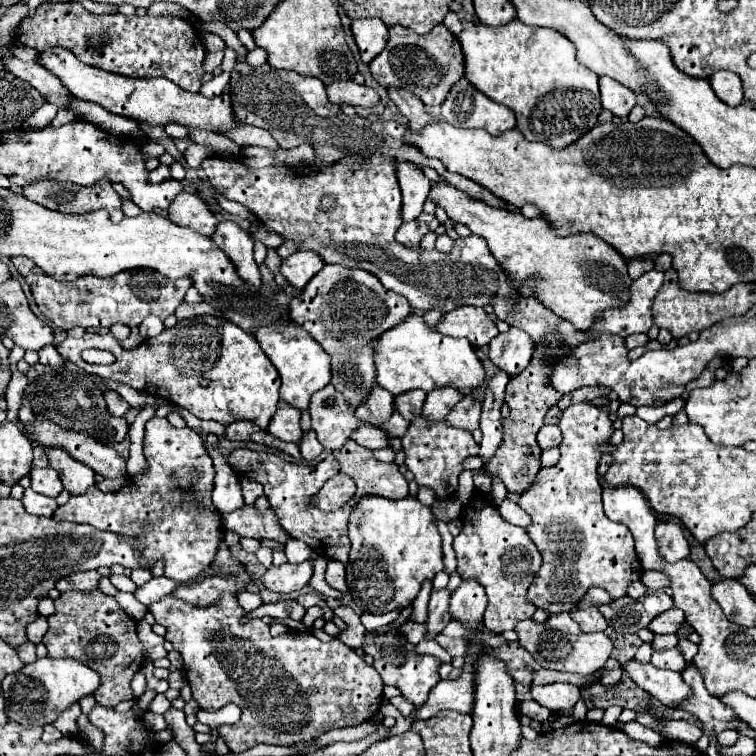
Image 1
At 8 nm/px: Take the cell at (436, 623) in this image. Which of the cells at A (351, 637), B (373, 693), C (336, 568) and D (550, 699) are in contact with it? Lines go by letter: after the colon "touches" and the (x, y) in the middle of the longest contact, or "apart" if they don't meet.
A: apart
B: apart
C: apart
D: apart

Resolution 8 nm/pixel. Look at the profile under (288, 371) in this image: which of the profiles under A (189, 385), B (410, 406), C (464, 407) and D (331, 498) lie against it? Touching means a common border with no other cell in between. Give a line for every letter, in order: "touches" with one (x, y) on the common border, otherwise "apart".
A: touches (270, 362)
B: apart
C: apart
D: apart

